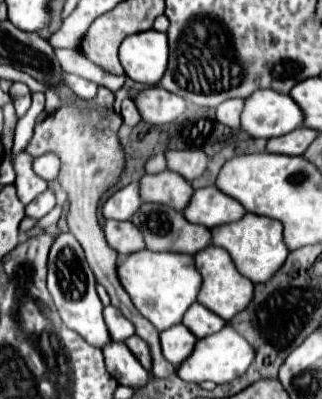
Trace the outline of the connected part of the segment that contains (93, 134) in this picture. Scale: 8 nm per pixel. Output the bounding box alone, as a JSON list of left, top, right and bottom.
[27,87,175,377]

